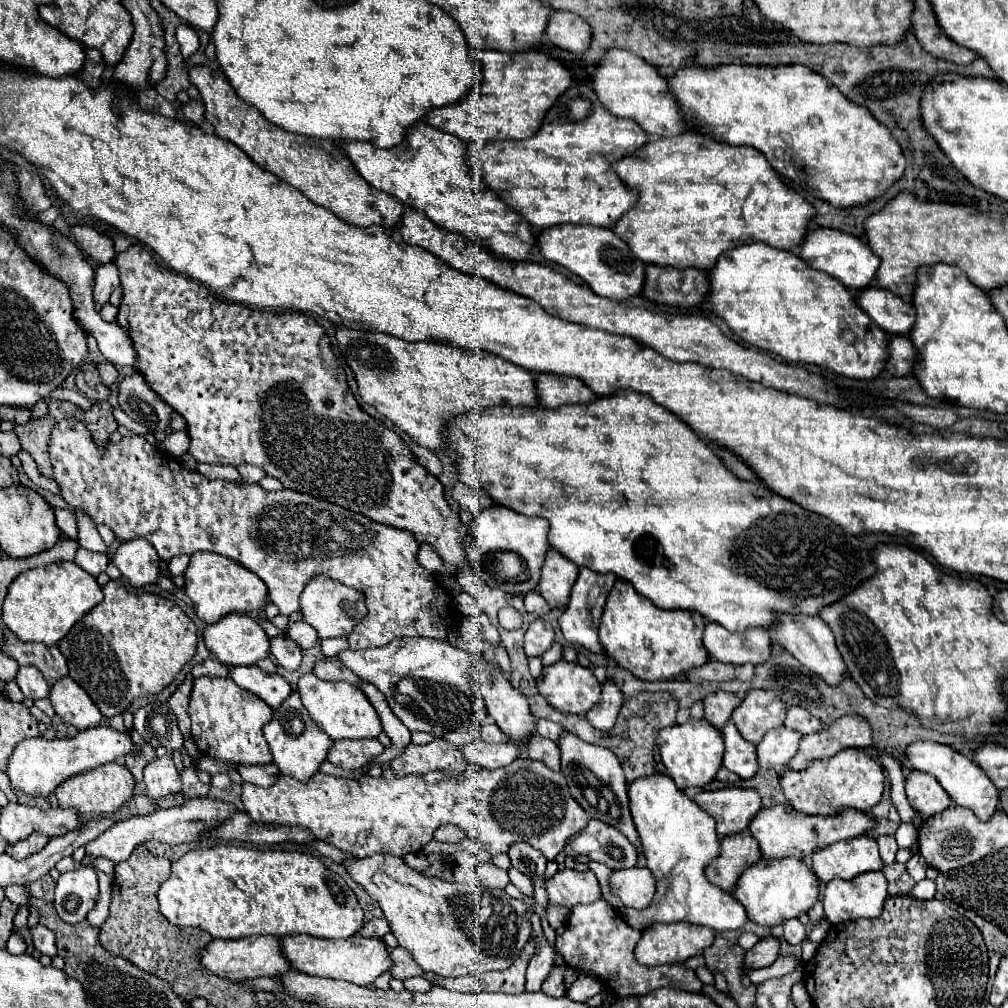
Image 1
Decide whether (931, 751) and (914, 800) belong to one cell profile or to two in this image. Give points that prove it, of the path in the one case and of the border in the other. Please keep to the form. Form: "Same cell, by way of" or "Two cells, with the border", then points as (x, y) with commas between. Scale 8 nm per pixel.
Two cells, with the border (915, 770), (934, 776), (937, 782), (945, 789), (945, 792), (950, 794), (954, 805)

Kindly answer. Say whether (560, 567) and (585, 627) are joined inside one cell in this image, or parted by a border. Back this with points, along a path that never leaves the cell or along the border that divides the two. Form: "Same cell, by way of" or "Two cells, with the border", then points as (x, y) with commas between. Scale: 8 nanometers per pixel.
Two cells, with the border (564, 609), (568, 606), (568, 603), (570, 602), (570, 595), (573, 586), (577, 581), (580, 569)

